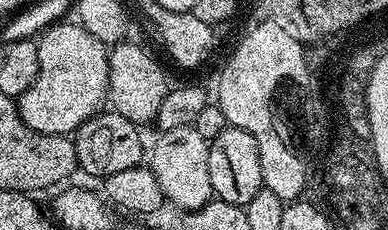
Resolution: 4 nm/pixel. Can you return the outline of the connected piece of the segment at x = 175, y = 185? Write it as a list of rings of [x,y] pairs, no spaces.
[[[194,126],[164,130],[158,137],[155,147],[149,150],[149,169],[157,176],[164,199],[170,205],[172,202],[180,212],[201,209],[213,198],[209,184],[208,138],[201,136]]]

